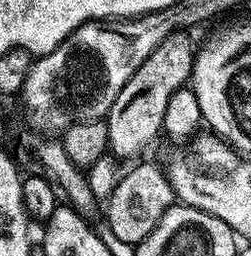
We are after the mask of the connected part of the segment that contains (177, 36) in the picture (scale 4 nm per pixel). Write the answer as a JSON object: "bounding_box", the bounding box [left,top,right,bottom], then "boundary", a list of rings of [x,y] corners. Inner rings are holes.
{"bounding_box":[106,30,194,160],"boundary":[[[176,30],[171,34],[168,34],[164,39],[161,40],[160,43],[154,48],[152,52],[150,52],[150,56],[146,57],[146,60],[142,61],[141,67],[138,68],[136,72],[132,76],[130,76],[130,80],[126,81],[125,86],[119,92],[117,99],[114,100],[113,106],[110,108],[106,121],[108,124],[108,149],[111,153],[115,154],[117,158],[121,160],[127,160],[127,158],[135,159],[137,156],[135,154],[140,154],[144,149],[147,148],[148,144],[158,135],[161,135],[161,132],[164,128],[164,117],[166,116],[166,104],[170,102],[170,96],[174,94],[174,92],[178,89],[181,89],[191,79],[192,76],[192,59],[194,57],[194,45],[192,46],[192,42],[188,39],[189,35],[182,30]]]}

